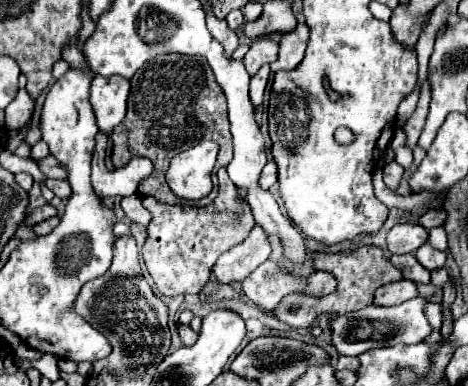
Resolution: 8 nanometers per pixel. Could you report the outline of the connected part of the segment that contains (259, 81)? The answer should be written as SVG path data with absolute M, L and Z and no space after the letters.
M264 65L252 79L250 79L250 99L254 103L254 107L258 107L264 99L264 89L268 85L268 79L270 79L270 67Z

